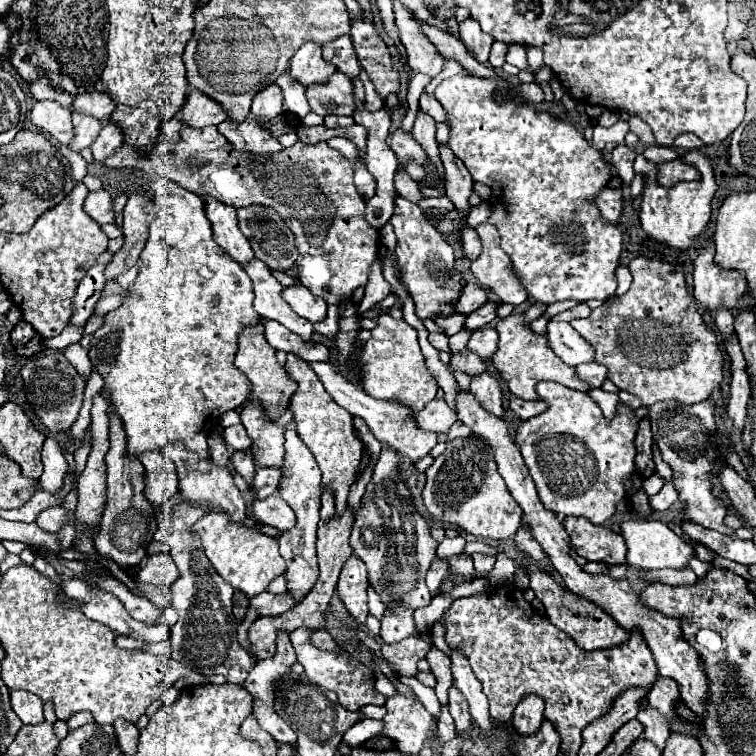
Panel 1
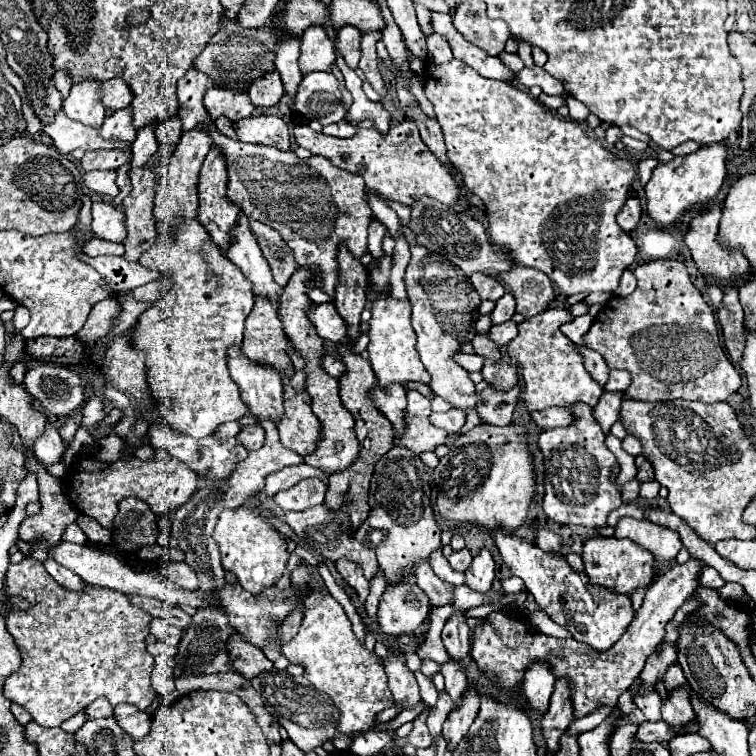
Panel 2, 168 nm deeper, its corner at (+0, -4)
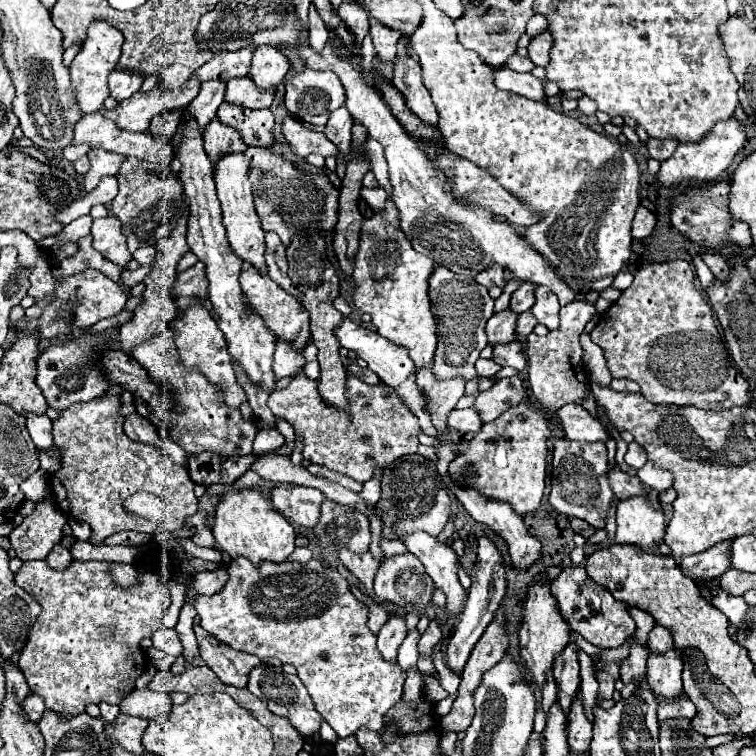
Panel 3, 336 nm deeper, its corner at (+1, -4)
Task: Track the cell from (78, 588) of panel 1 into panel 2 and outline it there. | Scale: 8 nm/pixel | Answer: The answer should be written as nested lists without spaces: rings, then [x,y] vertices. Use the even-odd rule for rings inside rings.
[[[48,557],[48,559],[44,561],[44,567],[46,567],[46,571],[48,571],[62,587],[66,587],[66,589],[70,589],[70,591],[80,591],[80,589],[84,587],[84,585],[82,585],[82,579],[80,579],[74,571],[58,565],[52,557]]]

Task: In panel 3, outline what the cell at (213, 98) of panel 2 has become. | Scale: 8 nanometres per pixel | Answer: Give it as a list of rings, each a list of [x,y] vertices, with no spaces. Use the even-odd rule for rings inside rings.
[[[243,77],[227,83],[225,103],[237,103],[247,109],[263,109],[271,105],[273,95],[275,95],[275,89],[267,89],[267,91],[255,89],[253,81],[249,81],[249,77]]]

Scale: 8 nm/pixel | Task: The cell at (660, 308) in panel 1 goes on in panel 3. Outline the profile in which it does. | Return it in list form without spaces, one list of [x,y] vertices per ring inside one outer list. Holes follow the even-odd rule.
[[[675,259],[675,261],[667,261],[667,263],[649,263],[643,269],[639,269],[635,273],[635,281],[629,289],[625,289],[621,293],[621,299],[615,301],[599,319],[599,323],[595,325],[595,329],[591,331],[591,339],[593,343],[597,343],[607,359],[607,369],[613,377],[627,377],[639,383],[641,387],[641,395],[651,401],[651,403],[677,403],[677,405],[697,405],[701,409],[711,409],[711,411],[721,411],[721,409],[731,409],[735,405],[745,405],[747,401],[747,391],[749,391],[749,383],[739,375],[739,371],[735,369],[735,365],[729,361],[729,355],[725,357],[725,349],[723,349],[723,341],[719,331],[715,331],[715,317],[713,317],[713,309],[709,307],[709,303],[703,299],[703,295],[697,291],[695,283],[693,283],[693,269],[689,265],[689,261],[685,259]]]

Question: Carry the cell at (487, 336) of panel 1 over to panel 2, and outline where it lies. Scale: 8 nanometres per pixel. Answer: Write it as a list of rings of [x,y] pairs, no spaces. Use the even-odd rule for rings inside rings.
[[[506,321],[490,329],[490,339],[496,341],[500,347],[506,347],[508,341],[512,341],[516,335],[518,335],[518,325],[514,321]]]

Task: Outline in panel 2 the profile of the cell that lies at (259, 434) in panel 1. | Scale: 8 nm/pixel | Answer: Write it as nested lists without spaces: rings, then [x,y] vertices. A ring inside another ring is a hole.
[[[234,347],[228,349],[228,369],[250,413],[274,421],[282,415],[282,375],[272,365],[258,365],[242,353],[242,347]]]

